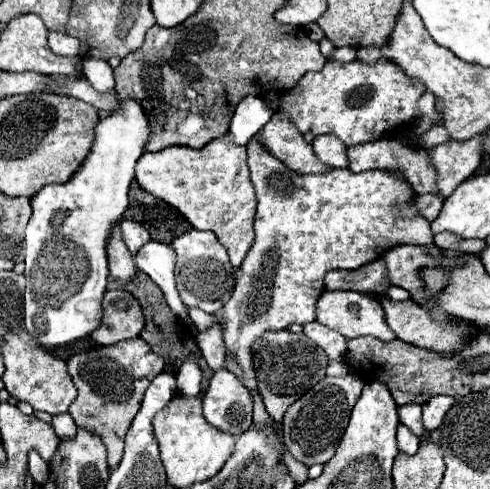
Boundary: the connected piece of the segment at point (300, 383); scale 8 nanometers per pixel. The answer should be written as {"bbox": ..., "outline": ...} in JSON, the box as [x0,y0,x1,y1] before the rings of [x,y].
{"bbox":[252,330,328,422],"outline":[[[270,330],[264,334],[262,340],[264,342],[256,342],[252,346],[258,392],[260,392],[260,398],[264,402],[264,408],[268,410],[268,414],[276,422],[282,422],[286,408],[296,398],[300,398],[304,392],[308,392],[316,382],[320,382],[324,378],[328,356],[308,336],[294,334],[290,330]]]}

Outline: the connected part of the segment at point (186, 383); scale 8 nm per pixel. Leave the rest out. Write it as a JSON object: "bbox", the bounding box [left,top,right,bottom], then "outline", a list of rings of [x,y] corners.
{"bbox":[176,348,202,394],"outline":[[[200,348],[196,350],[196,354],[188,356],[184,360],[184,364],[180,366],[176,378],[178,378],[178,390],[182,394],[200,394],[200,380],[202,380],[202,370],[198,366],[198,360],[196,356],[202,356],[200,354]]]}

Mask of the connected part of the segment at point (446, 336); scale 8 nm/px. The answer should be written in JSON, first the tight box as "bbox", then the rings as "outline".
{"bbox":[380,298,472,352],"outline":[[[380,298],[380,304],[384,308],[386,314],[386,322],[390,326],[390,330],[396,334],[396,338],[418,346],[418,348],[428,348],[434,352],[458,352],[462,350],[462,346],[472,338],[472,330],[468,324],[458,324],[458,326],[442,326],[436,324],[428,318],[428,312],[424,312],[420,306],[416,306],[416,302],[408,300],[408,302],[394,302],[388,298]]]}

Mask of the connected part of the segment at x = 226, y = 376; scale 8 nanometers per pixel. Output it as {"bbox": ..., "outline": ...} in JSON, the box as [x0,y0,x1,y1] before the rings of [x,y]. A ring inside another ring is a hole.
{"bbox":[202,372,254,436],"outline":[[[214,372],[202,400],[204,418],[218,430],[238,436],[252,426],[254,398],[232,372]]]}

